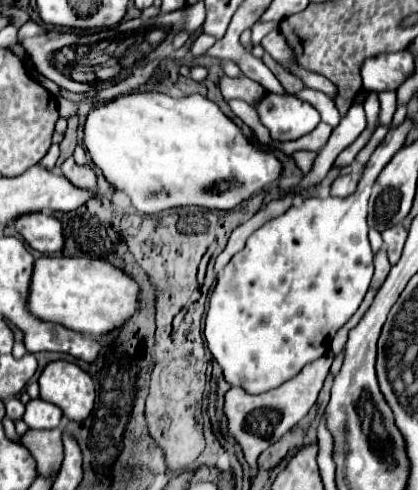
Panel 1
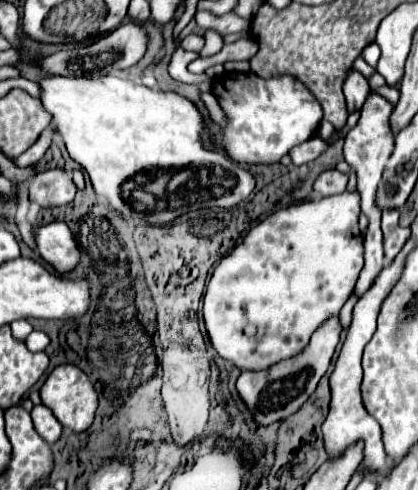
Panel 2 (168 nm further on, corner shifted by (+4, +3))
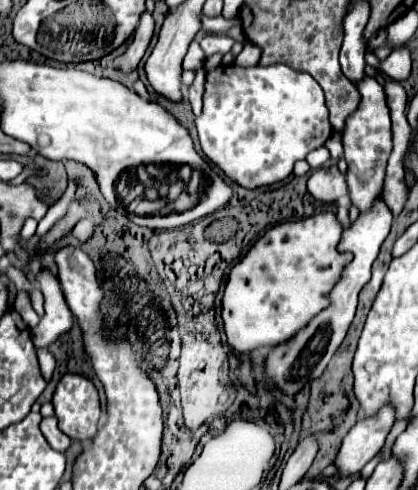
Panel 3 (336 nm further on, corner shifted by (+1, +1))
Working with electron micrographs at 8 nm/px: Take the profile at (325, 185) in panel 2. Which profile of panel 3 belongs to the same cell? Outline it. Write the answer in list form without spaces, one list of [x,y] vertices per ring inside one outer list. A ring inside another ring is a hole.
[[[337,166],[315,170],[307,182],[307,188],[309,188],[309,194],[319,202],[337,202],[349,192],[347,180],[337,170]]]

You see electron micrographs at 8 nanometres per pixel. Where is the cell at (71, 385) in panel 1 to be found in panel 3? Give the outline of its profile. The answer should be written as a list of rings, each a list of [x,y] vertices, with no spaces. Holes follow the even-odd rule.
[[[65,374],[53,394],[53,408],[59,428],[77,440],[97,434],[101,416],[99,392],[91,380],[79,374]]]

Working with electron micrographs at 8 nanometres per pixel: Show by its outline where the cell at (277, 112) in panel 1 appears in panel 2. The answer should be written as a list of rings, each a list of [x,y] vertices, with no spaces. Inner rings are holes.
[[[226,72],[212,82],[212,94],[226,114],[226,124],[208,142],[222,150],[232,162],[260,166],[276,164],[294,146],[310,140],[322,120],[322,106],[316,96],[294,76],[260,78],[252,72]]]

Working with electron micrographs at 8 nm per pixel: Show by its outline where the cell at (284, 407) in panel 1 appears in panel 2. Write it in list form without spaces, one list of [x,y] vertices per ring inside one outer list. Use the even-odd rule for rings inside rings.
[[[330,316],[326,322],[322,322],[322,326],[318,326],[318,330],[312,334],[308,346],[300,354],[296,354],[288,360],[282,360],[266,370],[260,370],[260,372],[248,370],[248,372],[240,374],[236,388],[238,388],[238,394],[242,396],[242,400],[246,402],[246,406],[250,408],[250,412],[254,414],[256,422],[260,422],[262,426],[268,426],[272,422],[284,420],[290,414],[294,414],[308,400],[308,396],[316,390],[320,378],[326,374],[326,370],[330,366],[332,354],[340,340],[340,332],[342,332],[340,318]]]

